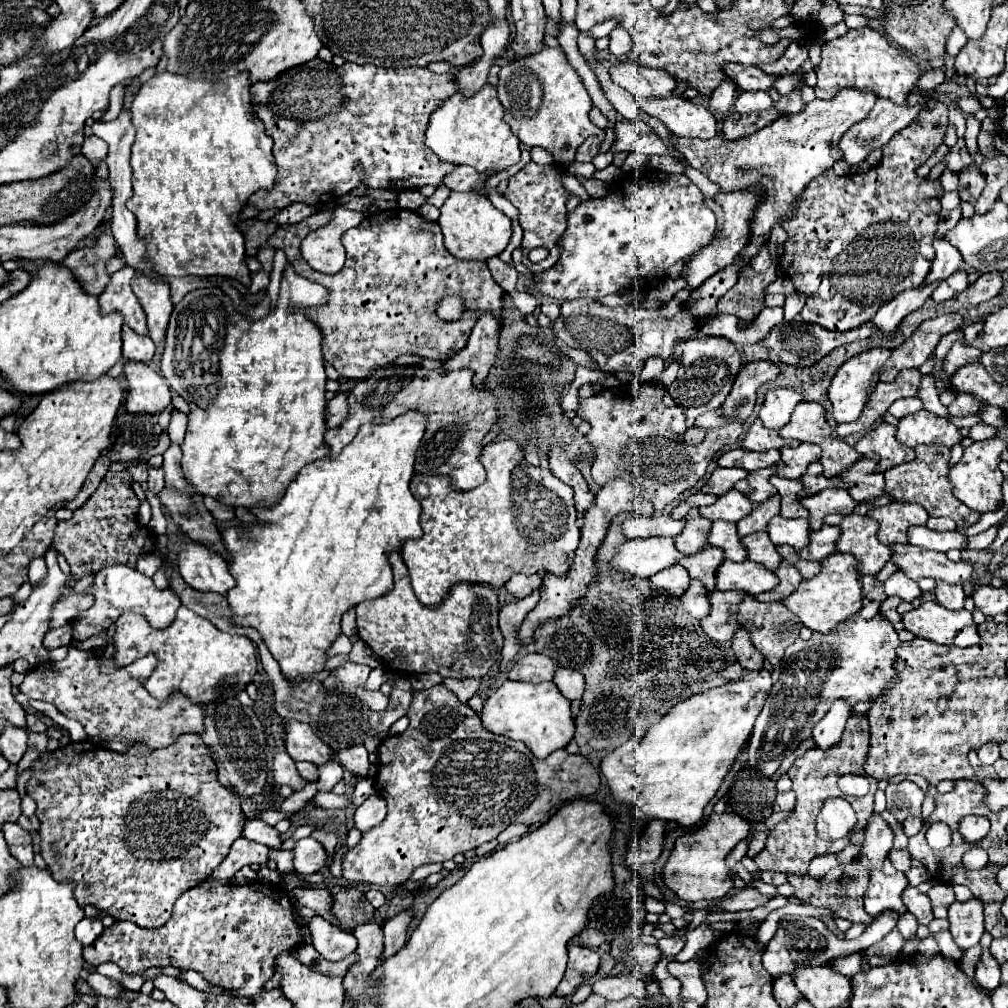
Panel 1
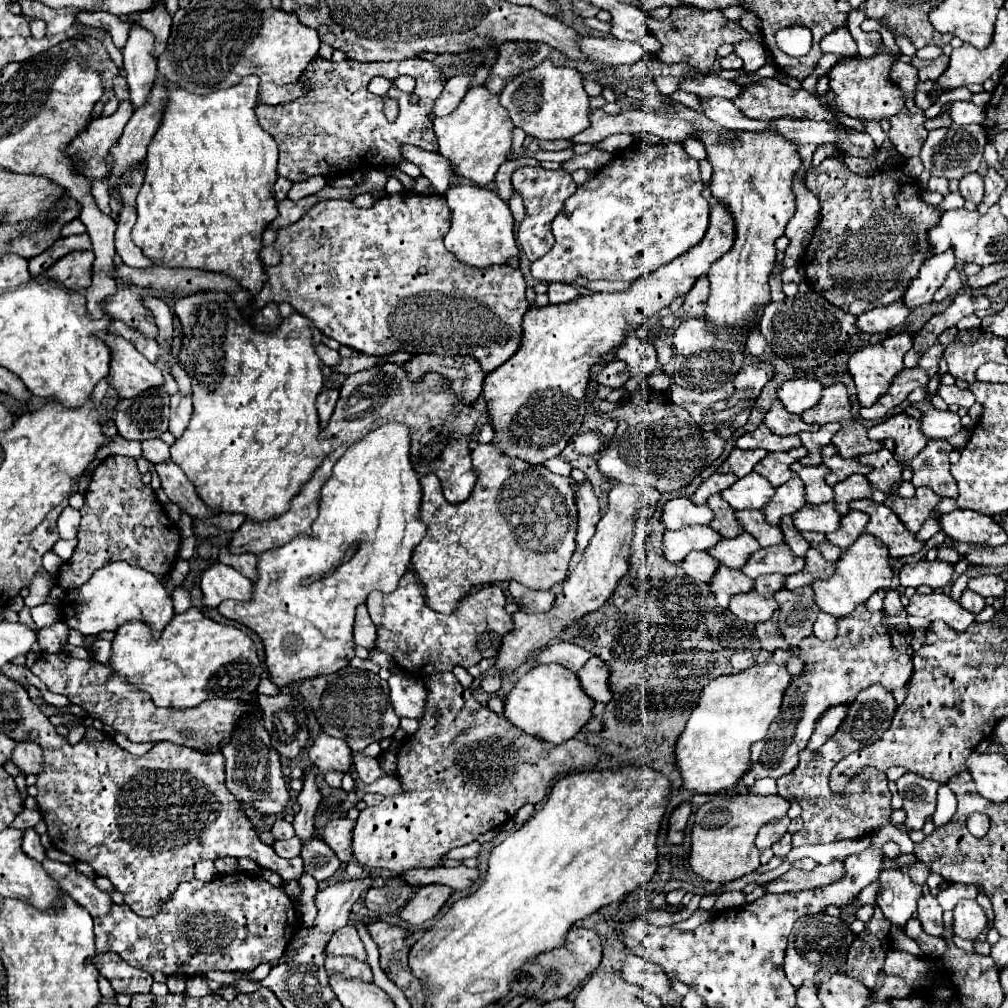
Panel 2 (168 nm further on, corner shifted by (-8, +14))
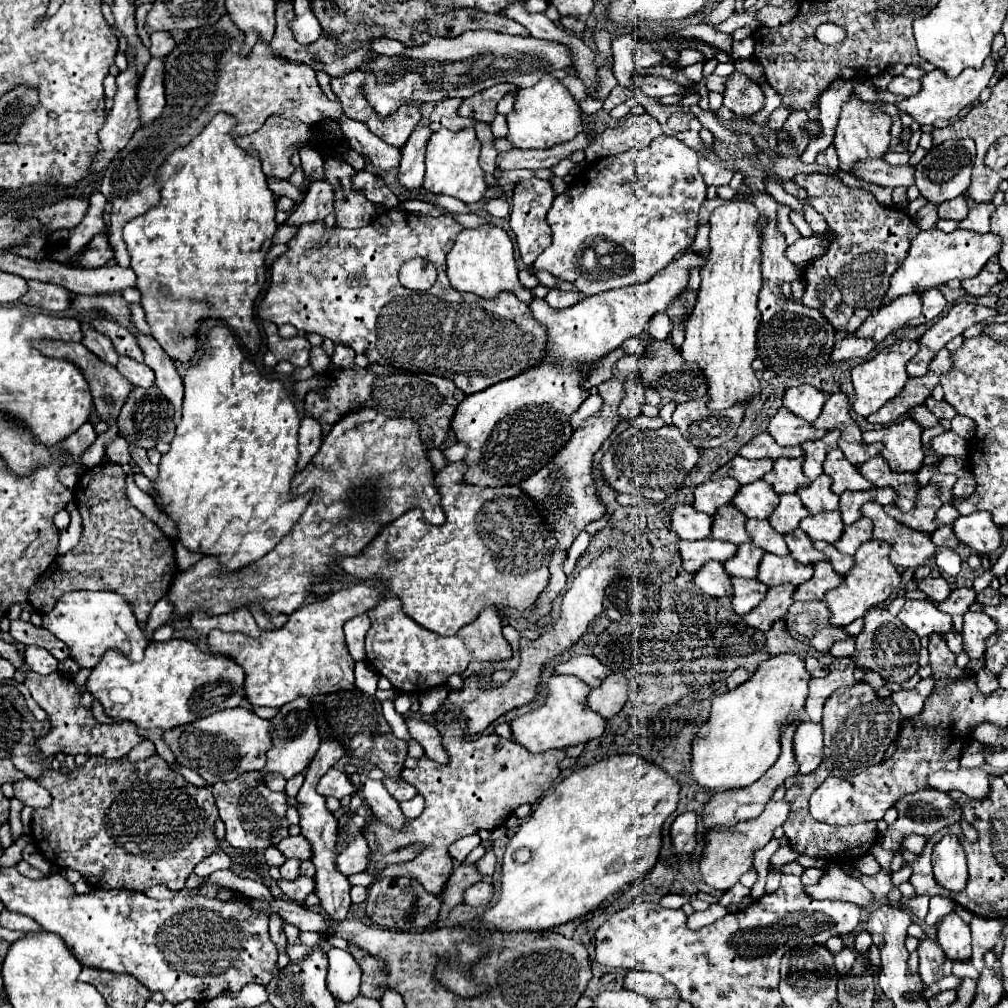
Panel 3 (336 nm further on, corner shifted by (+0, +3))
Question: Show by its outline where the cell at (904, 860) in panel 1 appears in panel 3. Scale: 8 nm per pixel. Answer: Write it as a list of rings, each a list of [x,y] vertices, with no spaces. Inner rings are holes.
[[[863,855],[861,859],[857,859],[857,861],[853,861],[853,863],[855,863],[857,869],[859,869],[861,873],[865,873],[865,875],[875,875],[875,873],[881,871],[881,867],[879,867],[879,863],[877,863],[877,859],[875,859],[873,855]]]

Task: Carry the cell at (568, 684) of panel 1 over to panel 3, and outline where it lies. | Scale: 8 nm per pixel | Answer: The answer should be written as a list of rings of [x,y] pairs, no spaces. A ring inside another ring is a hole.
[[[611,673],[601,681],[601,687],[591,689],[591,693],[587,695],[587,705],[603,719],[611,719],[623,707],[627,697],[629,681],[625,679],[625,675],[617,677],[615,673]]]

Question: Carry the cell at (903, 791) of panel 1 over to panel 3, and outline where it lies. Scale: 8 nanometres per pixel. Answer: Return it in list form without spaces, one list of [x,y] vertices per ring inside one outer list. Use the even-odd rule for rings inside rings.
[[[927,789],[927,791],[915,791],[915,793],[909,793],[909,795],[903,795],[901,799],[897,799],[895,803],[895,809],[899,813],[897,821],[887,827],[887,833],[881,841],[881,845],[889,851],[895,851],[901,847],[903,839],[907,835],[925,835],[925,837],[931,837],[935,835],[939,829],[951,825],[955,819],[961,821],[963,815],[961,815],[961,809],[953,803],[953,799],[947,795],[947,793],[941,793],[941,791],[933,791],[933,789]]]

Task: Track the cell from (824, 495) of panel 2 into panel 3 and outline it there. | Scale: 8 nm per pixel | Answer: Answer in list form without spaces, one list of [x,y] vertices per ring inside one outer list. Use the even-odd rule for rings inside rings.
[[[819,475],[815,481],[809,483],[809,487],[801,487],[797,495],[801,497],[805,509],[809,513],[823,513],[823,511],[837,511],[839,509],[839,497],[831,491],[831,479],[829,475]]]

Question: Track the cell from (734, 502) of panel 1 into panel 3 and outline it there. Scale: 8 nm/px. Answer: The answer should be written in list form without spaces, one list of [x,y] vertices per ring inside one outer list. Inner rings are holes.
[[[763,481],[741,485],[737,499],[733,499],[733,507],[737,507],[745,517],[767,519],[779,503],[779,495]]]

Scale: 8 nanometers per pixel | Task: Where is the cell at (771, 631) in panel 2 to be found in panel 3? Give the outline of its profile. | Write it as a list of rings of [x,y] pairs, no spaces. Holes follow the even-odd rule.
[[[783,619],[773,623],[773,627],[765,633],[765,645],[767,645],[767,653],[769,655],[777,655],[777,653],[795,653],[795,655],[803,655],[807,653],[807,647],[791,637],[787,637],[785,633],[785,623]]]

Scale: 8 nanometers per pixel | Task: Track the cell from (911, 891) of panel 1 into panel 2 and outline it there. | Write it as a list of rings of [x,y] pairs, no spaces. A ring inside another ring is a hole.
[[[927,894],[927,896],[921,896],[919,900],[919,920],[921,920],[921,926],[923,930],[929,934],[929,936],[941,936],[943,934],[943,910],[941,906],[937,904],[937,900]]]

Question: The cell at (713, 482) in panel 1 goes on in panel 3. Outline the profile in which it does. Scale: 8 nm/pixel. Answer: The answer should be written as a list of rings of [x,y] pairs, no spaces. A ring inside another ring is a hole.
[[[733,457],[729,463],[725,463],[725,467],[719,467],[711,479],[723,479],[723,477],[733,477],[737,479],[741,485],[753,483],[757,479],[761,479],[765,473],[771,471],[773,461],[771,459],[759,459],[759,461],[749,461],[743,457]]]

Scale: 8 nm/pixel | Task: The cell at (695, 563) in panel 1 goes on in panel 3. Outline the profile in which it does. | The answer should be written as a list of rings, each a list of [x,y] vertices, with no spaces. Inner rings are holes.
[[[753,543],[739,545],[737,555],[733,559],[725,561],[725,569],[729,571],[731,577],[755,577],[763,555],[765,555],[765,551],[755,547]]]

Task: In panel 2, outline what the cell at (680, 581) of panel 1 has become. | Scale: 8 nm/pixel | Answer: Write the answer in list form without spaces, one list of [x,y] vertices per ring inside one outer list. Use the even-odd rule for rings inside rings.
[[[691,552],[683,560],[681,568],[685,568],[689,578],[695,578],[695,580],[709,584],[719,568],[719,562],[713,556],[709,556],[709,552]]]

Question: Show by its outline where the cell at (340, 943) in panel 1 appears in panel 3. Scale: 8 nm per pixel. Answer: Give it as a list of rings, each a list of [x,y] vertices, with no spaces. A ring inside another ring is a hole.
[[[331,947],[327,951],[327,957],[329,957],[327,969],[329,991],[341,1001],[351,1001],[359,993],[361,981],[361,969],[355,963],[355,957],[349,951],[337,947]]]

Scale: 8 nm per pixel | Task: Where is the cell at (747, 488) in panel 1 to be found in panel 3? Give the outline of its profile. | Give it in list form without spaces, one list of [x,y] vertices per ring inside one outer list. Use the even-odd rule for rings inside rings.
[[[803,457],[777,459],[773,463],[773,469],[769,471],[769,475],[765,475],[763,481],[767,481],[775,493],[795,493],[799,485],[809,485],[809,479],[805,477],[801,465]]]

